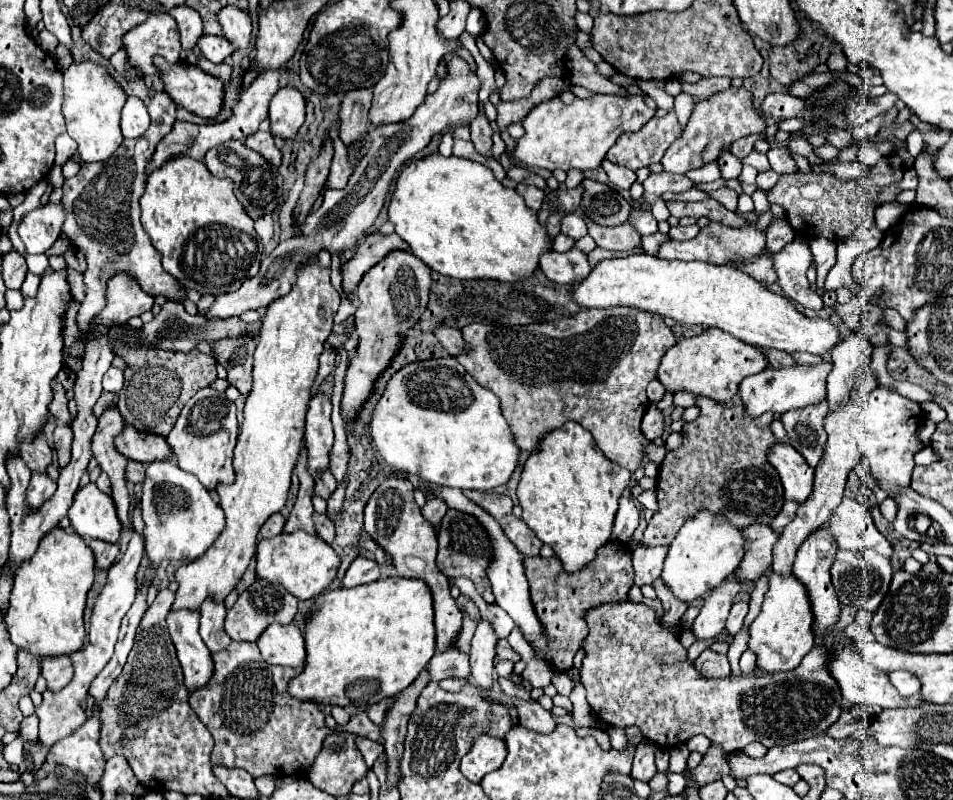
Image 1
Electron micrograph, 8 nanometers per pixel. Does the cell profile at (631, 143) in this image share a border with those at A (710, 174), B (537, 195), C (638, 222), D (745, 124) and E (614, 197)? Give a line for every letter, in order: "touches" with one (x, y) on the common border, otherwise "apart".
A: apart
B: apart
C: apart
D: touches (670, 144)
E: apart

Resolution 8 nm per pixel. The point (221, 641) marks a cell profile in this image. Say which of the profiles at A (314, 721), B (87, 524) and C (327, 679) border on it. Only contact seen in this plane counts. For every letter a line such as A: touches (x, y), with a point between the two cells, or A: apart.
A: touches (222, 649)
B: apart
C: apart

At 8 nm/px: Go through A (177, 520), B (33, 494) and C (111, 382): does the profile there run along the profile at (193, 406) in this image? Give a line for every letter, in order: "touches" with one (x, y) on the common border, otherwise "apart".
A: touches (190, 473)
B: apart
C: apart

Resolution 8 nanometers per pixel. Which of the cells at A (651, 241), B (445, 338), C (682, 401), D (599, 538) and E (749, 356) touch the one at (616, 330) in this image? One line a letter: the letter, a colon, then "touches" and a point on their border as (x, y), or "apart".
A: apart
B: touches (463, 342)
C: apart
D: touches (592, 439)
E: touches (662, 357)

